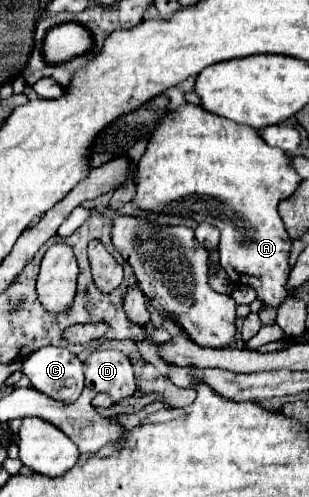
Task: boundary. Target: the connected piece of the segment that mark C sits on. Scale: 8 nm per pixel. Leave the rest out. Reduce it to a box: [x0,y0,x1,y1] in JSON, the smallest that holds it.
[23,349,83,403]

